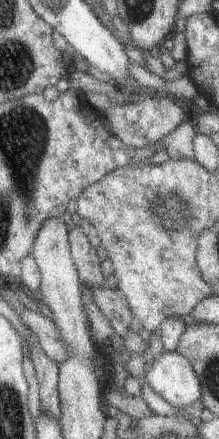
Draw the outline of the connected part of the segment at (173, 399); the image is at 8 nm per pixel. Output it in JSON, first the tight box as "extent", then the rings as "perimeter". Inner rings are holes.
{"extent":[143,351,201,409],"perimeter":[[[161,351],[159,357],[145,367],[143,383],[173,409],[187,409],[201,399],[201,385],[195,371],[187,357],[177,351]]]}

